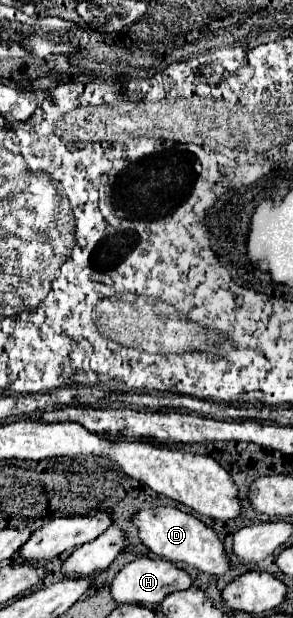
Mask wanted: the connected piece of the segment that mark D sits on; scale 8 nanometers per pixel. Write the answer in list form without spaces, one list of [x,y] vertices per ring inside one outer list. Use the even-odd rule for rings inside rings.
[[[147,508],[133,516],[133,524],[139,528],[141,542],[161,558],[197,568],[213,576],[223,576],[231,568],[231,562],[225,554],[225,546],[215,534],[215,530],[187,512],[181,512],[177,508]]]

